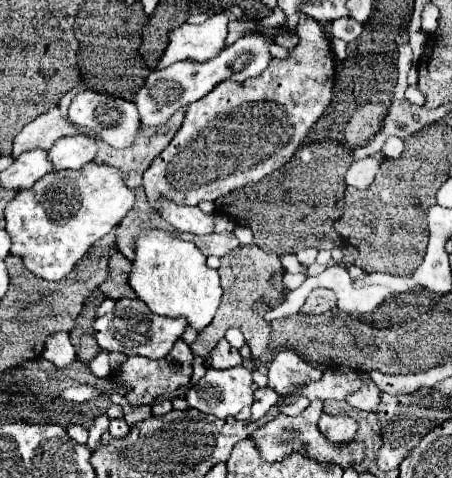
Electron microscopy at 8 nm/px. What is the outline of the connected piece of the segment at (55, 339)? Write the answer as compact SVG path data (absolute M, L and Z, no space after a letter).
M59 332L55 336L49 336L47 344L45 344L45 350L43 350L43 356L51 364L55 364L57 368L69 366L75 360L75 348L69 342L69 334L67 332Z

